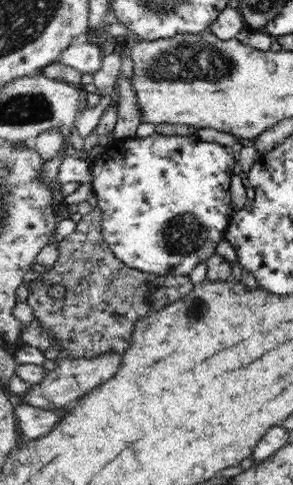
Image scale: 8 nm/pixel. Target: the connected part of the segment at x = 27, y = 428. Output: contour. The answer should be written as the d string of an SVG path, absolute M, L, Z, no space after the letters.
M20 402L14 408L18 419L18 433L20 442L34 440L48 433L64 416L64 409L42 409L24 402Z

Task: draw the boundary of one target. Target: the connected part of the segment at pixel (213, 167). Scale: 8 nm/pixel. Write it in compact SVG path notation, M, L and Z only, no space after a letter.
M152 134L144 138L116 139L106 146L104 151L93 162L92 189L98 199L97 206L102 211L101 225L104 240L109 244L112 252L124 264L130 268L135 268L142 272L157 274L158 276L178 275L189 276L190 272L204 262L209 256L214 255L216 246L225 238L226 228L232 216L232 198L230 193L230 183L233 172L233 165L236 164L232 149L218 143L198 140L195 136L164 136L164 134Z

